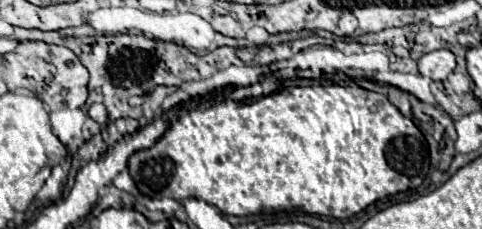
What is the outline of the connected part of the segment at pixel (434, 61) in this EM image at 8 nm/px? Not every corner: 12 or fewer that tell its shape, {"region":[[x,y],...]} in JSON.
{"region":[[448,49],[426,53],[418,71],[434,81],[444,81],[456,67]]}

